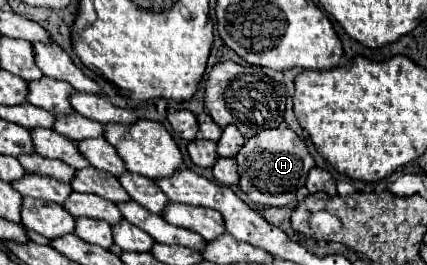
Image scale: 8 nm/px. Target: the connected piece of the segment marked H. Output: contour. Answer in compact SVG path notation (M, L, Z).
M288 127L266 129L262 133L252 135L236 155L240 189L248 195L252 203L284 207L296 199L296 193L306 183L308 171L314 167L314 159L310 157L306 143Z

